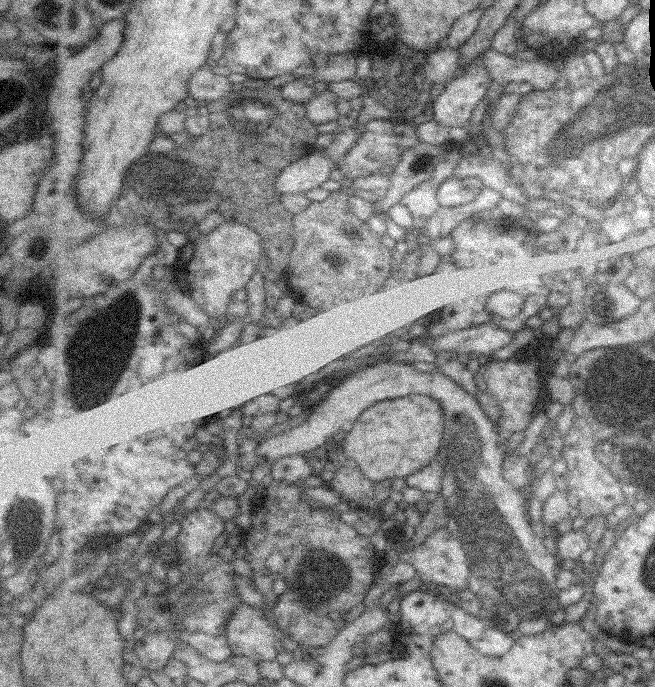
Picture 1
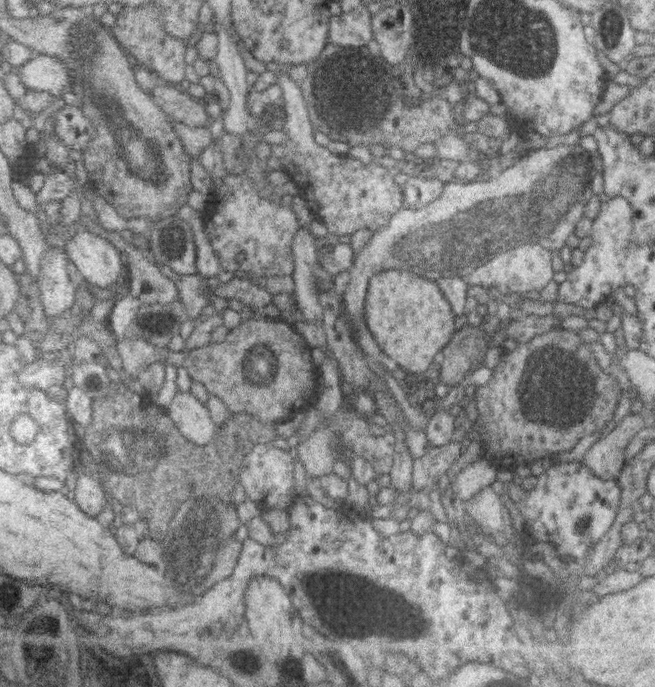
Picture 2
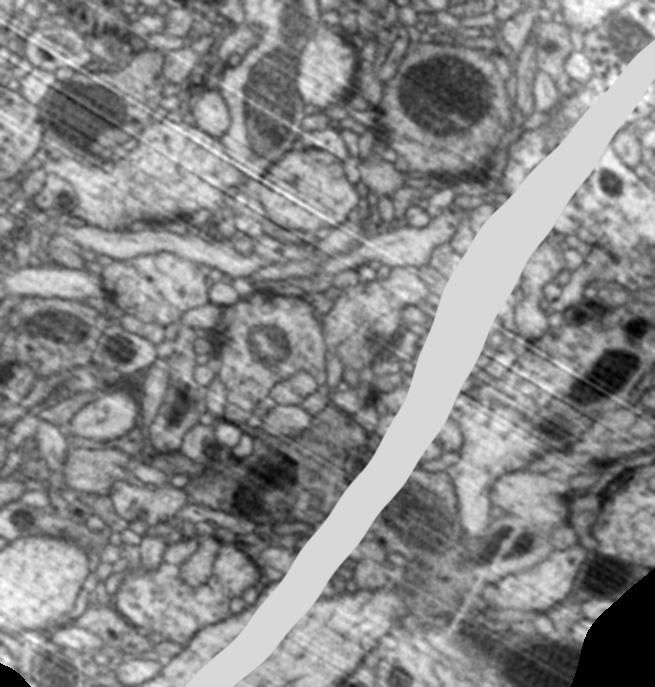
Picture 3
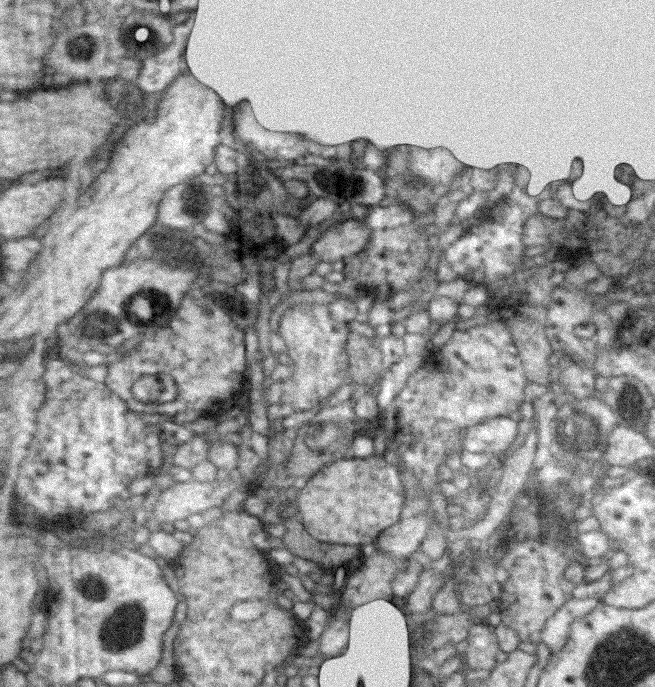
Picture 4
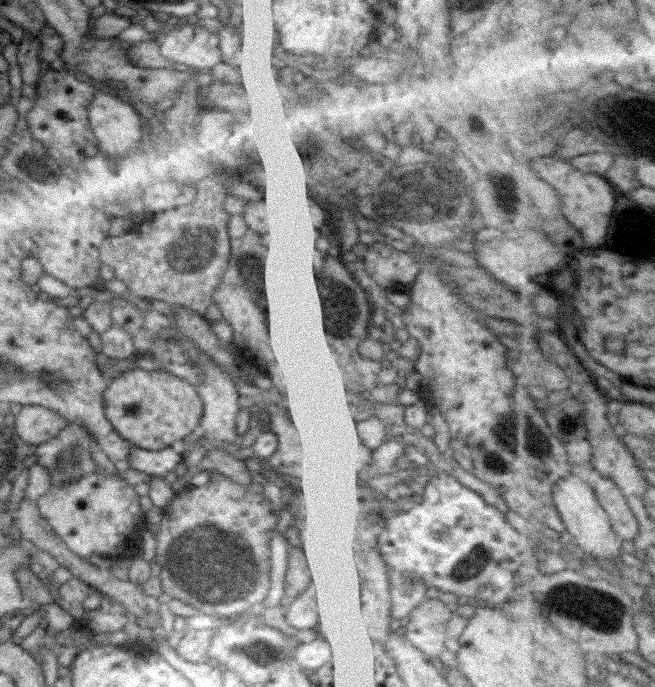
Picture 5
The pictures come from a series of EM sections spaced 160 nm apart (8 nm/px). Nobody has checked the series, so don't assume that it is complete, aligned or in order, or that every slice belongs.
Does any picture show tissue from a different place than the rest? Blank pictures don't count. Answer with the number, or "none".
none

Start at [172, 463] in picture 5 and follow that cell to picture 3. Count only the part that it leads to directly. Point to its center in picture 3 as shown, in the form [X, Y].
[329, 138]

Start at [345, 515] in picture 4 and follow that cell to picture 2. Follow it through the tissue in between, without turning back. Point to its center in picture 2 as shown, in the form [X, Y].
[410, 318]

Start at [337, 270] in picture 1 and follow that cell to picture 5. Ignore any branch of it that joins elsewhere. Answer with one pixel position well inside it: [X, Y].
[178, 255]

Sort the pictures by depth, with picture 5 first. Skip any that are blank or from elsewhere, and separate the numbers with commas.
5, 3, 2, 1, 4

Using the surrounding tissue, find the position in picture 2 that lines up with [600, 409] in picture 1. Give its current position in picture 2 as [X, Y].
[366, 115]

